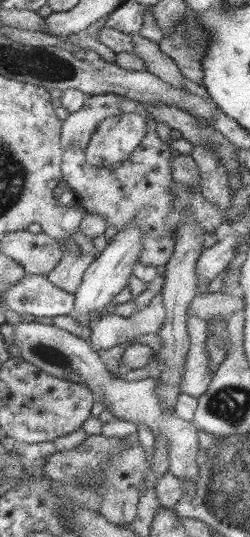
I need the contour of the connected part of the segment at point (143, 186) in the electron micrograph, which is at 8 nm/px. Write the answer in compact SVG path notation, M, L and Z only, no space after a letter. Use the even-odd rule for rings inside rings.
M99 93L96 95L88 95L83 101L83 105L79 110L69 113L63 120L60 128L60 146L62 150L62 164L60 165L60 174L66 182L66 186L77 195L79 200L78 206L86 213L99 213L103 216L103 221L107 226L113 226L117 231L123 231L125 227L135 225L137 223L137 231L141 233L138 244L141 246L139 258L137 262L141 266L161 266L165 264L171 256L174 242L169 237L169 229L167 229L167 214L171 210L171 184L173 180L170 173L170 158L172 155L171 148L163 143L155 131L155 120L151 115L145 112L145 107L137 101L132 101L125 96L119 96L113 93ZM121 113L139 113L143 117L146 124L146 132L141 138L141 142L133 149L125 161L121 162L119 168L96 168L90 166L84 158L84 150L95 130L96 124L99 124L103 118L121 114Z

